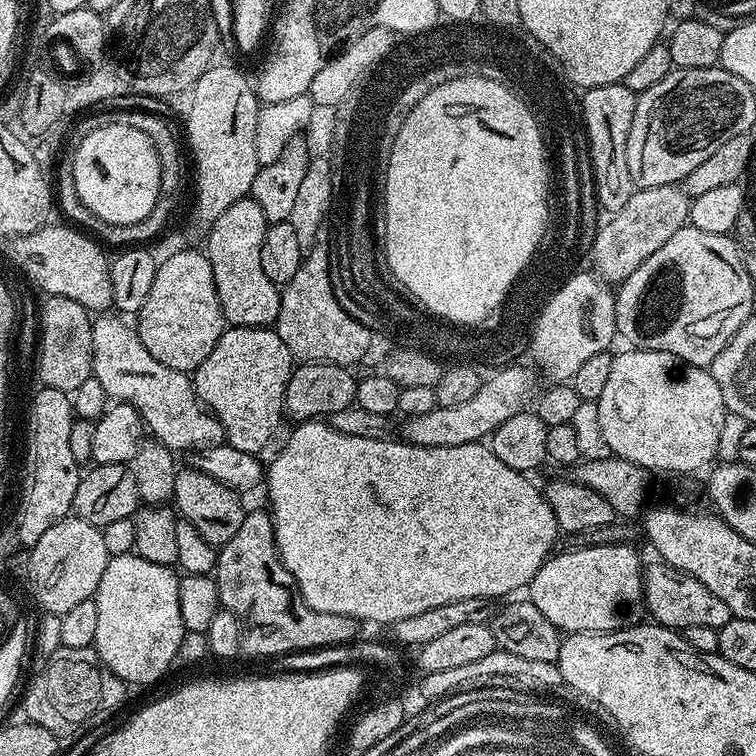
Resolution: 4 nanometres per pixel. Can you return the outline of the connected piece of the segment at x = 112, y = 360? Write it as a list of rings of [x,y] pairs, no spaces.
[[[112,314],[97,315],[92,322],[92,375],[98,378],[98,382],[102,382],[102,390],[106,390],[108,397],[116,402],[133,404],[140,411],[145,429],[176,454],[191,454],[201,448],[225,443],[224,428],[218,418],[200,403],[189,373],[162,366],[162,362],[158,362],[158,358],[154,358],[154,354],[142,346],[142,338],[133,325],[131,328],[126,321],[119,320],[124,319],[119,315],[108,315]]]

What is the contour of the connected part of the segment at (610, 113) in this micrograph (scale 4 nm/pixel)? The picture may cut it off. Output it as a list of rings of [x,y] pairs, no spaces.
[[[624,83],[607,84],[589,88],[583,93],[583,127],[586,129],[586,144],[591,149],[596,179],[596,197],[601,209],[611,214],[622,210],[626,202],[638,190],[630,178],[630,166],[626,162],[626,146],[630,126],[636,113],[637,93],[631,92]]]

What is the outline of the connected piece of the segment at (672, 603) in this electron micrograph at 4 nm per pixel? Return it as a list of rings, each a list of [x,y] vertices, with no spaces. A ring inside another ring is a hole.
[[[655,563],[649,568],[647,565],[643,569],[644,598],[642,601],[643,607],[645,609],[648,607],[648,612],[652,615],[649,617],[655,623],[673,630],[682,630],[686,626],[710,626],[718,630],[722,626],[726,626],[726,622],[734,619],[726,602],[722,602],[722,598],[710,594],[710,590],[706,590],[706,586],[702,586],[702,582],[698,582],[698,578],[669,564]]]

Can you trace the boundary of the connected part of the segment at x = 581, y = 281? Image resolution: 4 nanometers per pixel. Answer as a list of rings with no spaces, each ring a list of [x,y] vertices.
[[[573,271],[567,277],[556,295],[548,305],[543,319],[535,333],[535,356],[550,370],[552,377],[561,377],[565,382],[571,381],[572,375],[582,367],[582,362],[594,358],[596,352],[609,351],[613,346],[612,339],[617,339],[616,330],[616,292],[607,279],[601,278],[595,271]]]

